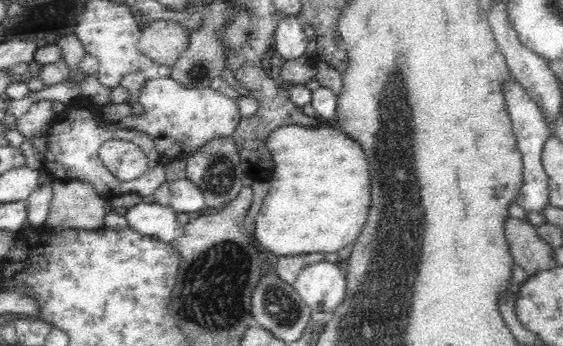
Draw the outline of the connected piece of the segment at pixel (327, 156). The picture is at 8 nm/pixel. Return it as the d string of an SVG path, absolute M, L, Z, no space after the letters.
M284 125L266 137L275 166L253 237L275 255L337 253L359 237L369 205L371 177L361 145L333 125Z

